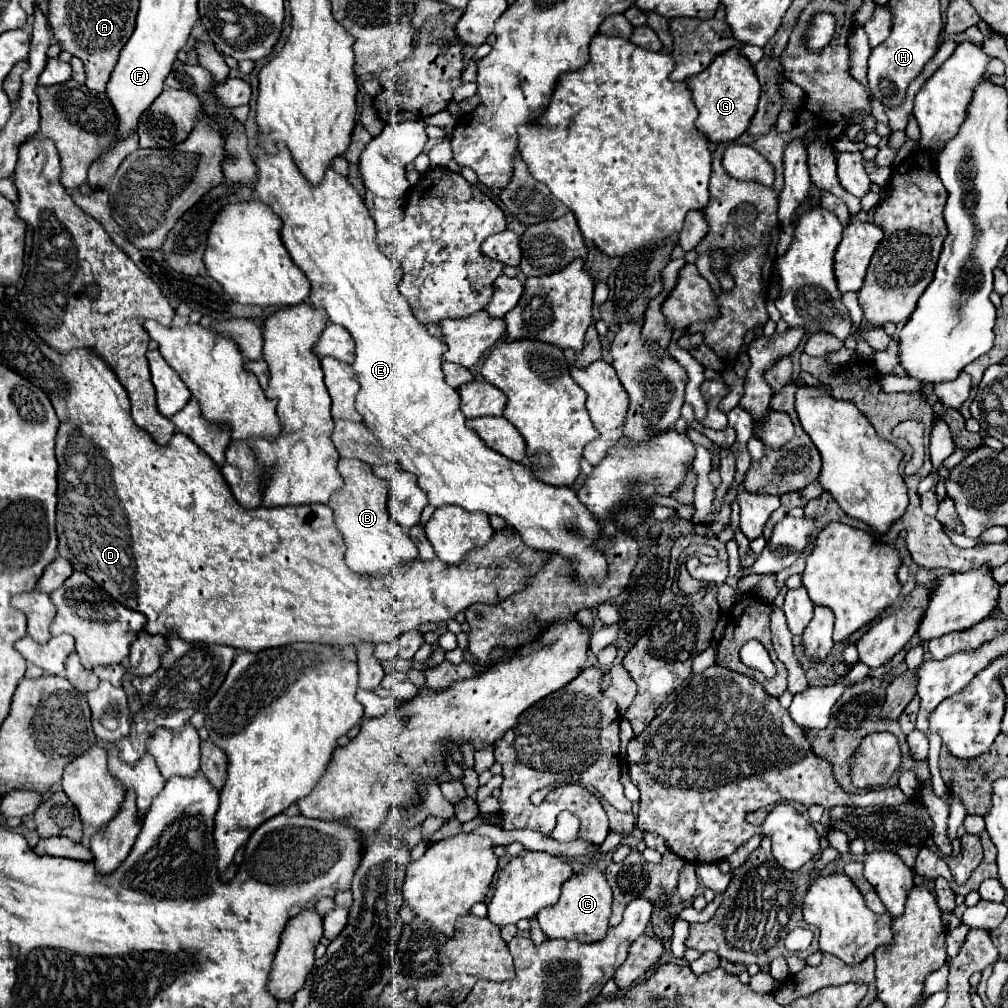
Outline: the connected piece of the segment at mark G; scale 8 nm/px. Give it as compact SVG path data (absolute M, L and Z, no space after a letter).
M728 49L718 55L706 71L686 79L688 89L692 91L694 103L700 111L696 119L696 127L714 143L734 141L738 139L750 125L750 119L756 113L756 105L760 99L760 83L752 63L738 51Z

